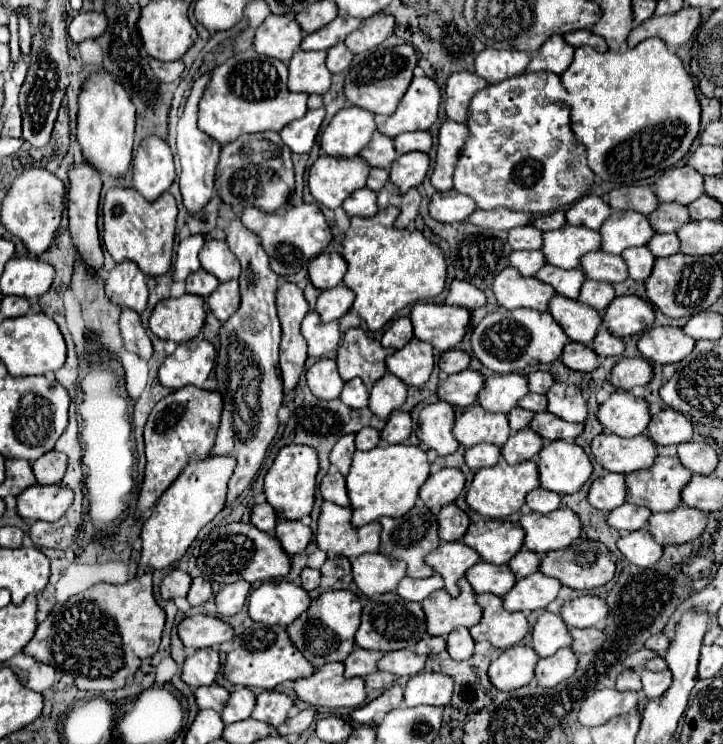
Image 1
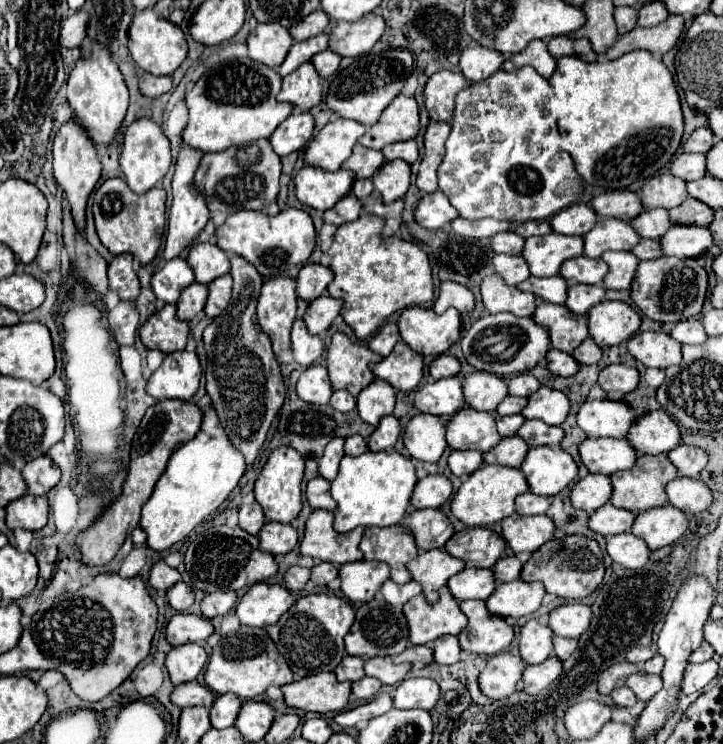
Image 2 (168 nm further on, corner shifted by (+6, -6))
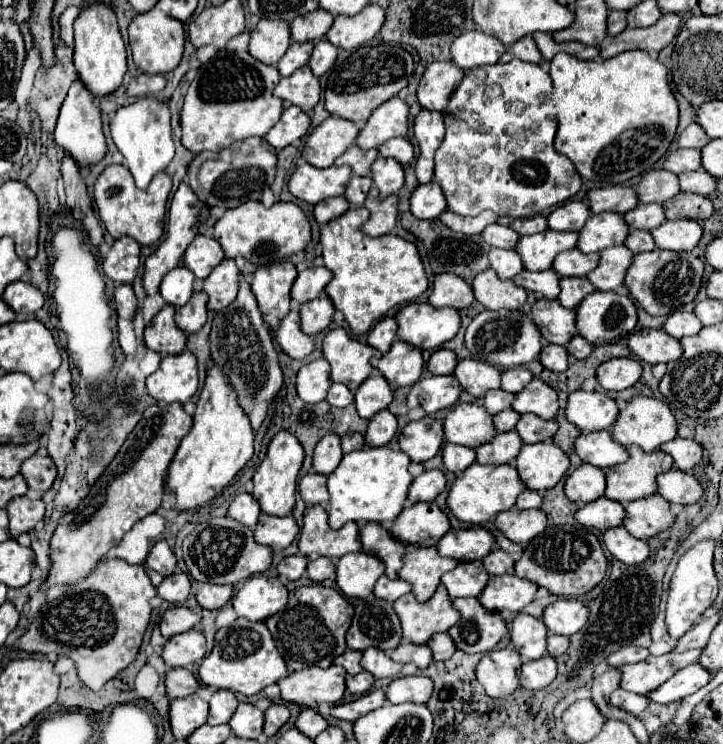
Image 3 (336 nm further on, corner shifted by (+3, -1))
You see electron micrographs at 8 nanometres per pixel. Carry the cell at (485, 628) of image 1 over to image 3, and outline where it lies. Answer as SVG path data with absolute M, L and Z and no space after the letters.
M475 597L453 599L453 607L461 613L461 619L447 633L455 647L465 653L487 653L507 633L499 613L489 613Z

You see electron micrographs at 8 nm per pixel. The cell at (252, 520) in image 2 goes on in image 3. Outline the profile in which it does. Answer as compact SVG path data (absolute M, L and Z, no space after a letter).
M239 493L229 505L229 517L247 527L253 527L257 523L259 513L261 513L259 503L249 493Z

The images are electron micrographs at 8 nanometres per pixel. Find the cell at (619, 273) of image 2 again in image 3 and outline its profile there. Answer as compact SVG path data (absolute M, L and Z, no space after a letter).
M625 245L609 247L599 253L599 265L587 275L587 279L599 291L613 291L623 285L623 277L631 259L633 259L633 253L629 253Z

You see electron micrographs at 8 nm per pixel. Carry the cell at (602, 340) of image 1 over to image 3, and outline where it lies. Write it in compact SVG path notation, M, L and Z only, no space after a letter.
M575 335L569 345L567 345L567 353L573 357L573 359L587 359L593 351L593 345L589 341L585 341L581 335Z

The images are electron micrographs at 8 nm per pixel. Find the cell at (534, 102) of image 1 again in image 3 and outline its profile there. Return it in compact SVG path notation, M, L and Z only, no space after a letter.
M513 59L509 63L481 65L465 71L461 85L453 91L443 111L447 133L435 151L435 179L445 193L449 211L477 217L481 211L491 209L501 217L523 219L549 211L581 189L581 177L573 163L553 149L557 117L551 91L549 73L537 63Z

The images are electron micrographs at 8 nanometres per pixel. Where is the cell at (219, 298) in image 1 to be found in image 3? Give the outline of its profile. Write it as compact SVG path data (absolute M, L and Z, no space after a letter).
M223 259L211 275L203 283L203 293L207 293L209 303L207 309L221 311L225 309L235 297L239 289L239 269L233 259Z

